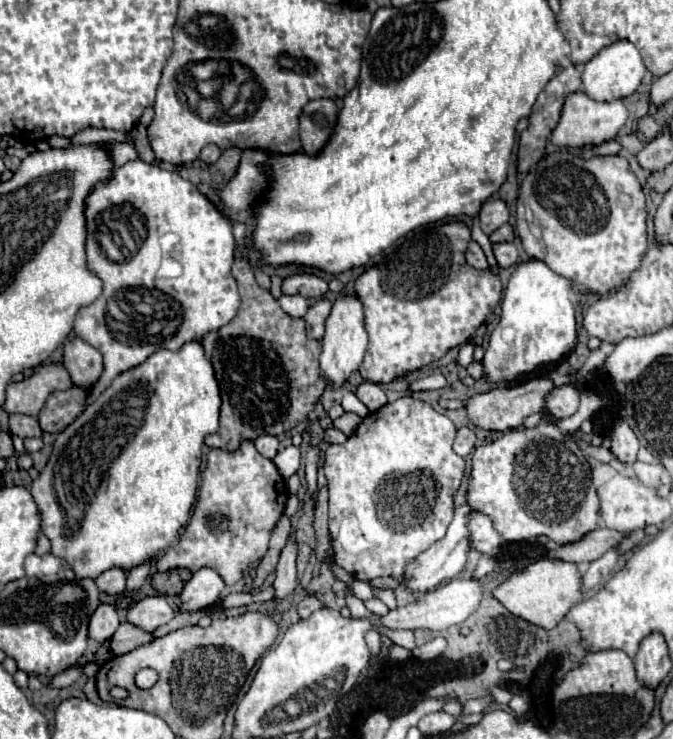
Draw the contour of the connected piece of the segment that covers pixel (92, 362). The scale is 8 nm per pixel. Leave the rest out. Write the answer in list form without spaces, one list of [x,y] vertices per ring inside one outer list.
[[[78,336],[66,340],[62,364],[68,370],[72,382],[86,390],[90,390],[102,374],[102,354]]]

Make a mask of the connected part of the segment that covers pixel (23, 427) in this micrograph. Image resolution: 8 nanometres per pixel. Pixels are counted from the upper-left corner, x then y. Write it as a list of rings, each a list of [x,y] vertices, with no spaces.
[[[12,414],[10,416],[10,434],[20,438],[42,438],[42,428],[38,418],[26,414]]]

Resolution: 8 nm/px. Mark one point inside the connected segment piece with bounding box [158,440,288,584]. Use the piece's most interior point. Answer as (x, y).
(242, 495)

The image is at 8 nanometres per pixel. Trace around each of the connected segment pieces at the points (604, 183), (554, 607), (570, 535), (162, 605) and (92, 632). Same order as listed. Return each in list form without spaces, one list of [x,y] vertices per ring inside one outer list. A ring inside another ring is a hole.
[[[556,150],[524,178],[518,196],[518,234],[526,254],[574,280],[576,292],[610,292],[626,284],[646,252],[646,196],[622,156],[588,160]]]
[[[538,560],[530,564],[526,570],[510,574],[496,590],[494,596],[514,614],[520,616],[532,624],[538,624],[540,628],[552,630],[566,612],[584,600],[582,592],[582,576],[576,568],[576,564],[560,562],[560,560]]]
[[[544,418],[534,428],[514,428],[490,444],[476,446],[472,452],[468,490],[464,498],[472,510],[486,514],[492,520],[494,530],[506,542],[536,540],[538,536],[546,536],[556,544],[568,544],[600,526],[600,502],[592,484],[588,458],[574,440],[570,440],[554,422]]]
[[[164,596],[144,598],[128,610],[128,622],[138,624],[138,628],[150,628],[150,632],[154,632],[158,626],[168,624],[174,618],[174,614],[176,612]]]
[[[100,604],[88,622],[88,638],[94,642],[108,640],[118,628],[118,614],[110,604]]]

